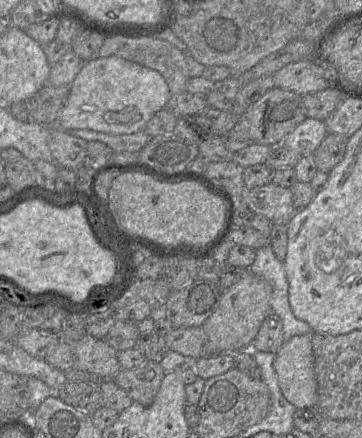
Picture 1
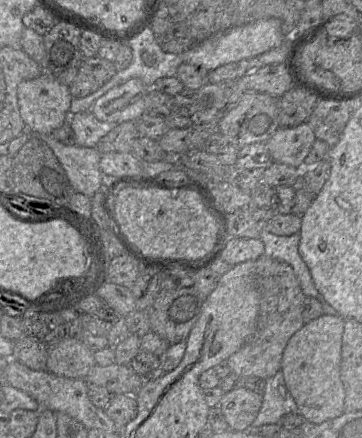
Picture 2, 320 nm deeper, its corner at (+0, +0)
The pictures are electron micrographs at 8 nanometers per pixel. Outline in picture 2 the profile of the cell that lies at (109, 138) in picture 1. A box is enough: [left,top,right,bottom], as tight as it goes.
[69,111,116,147]

